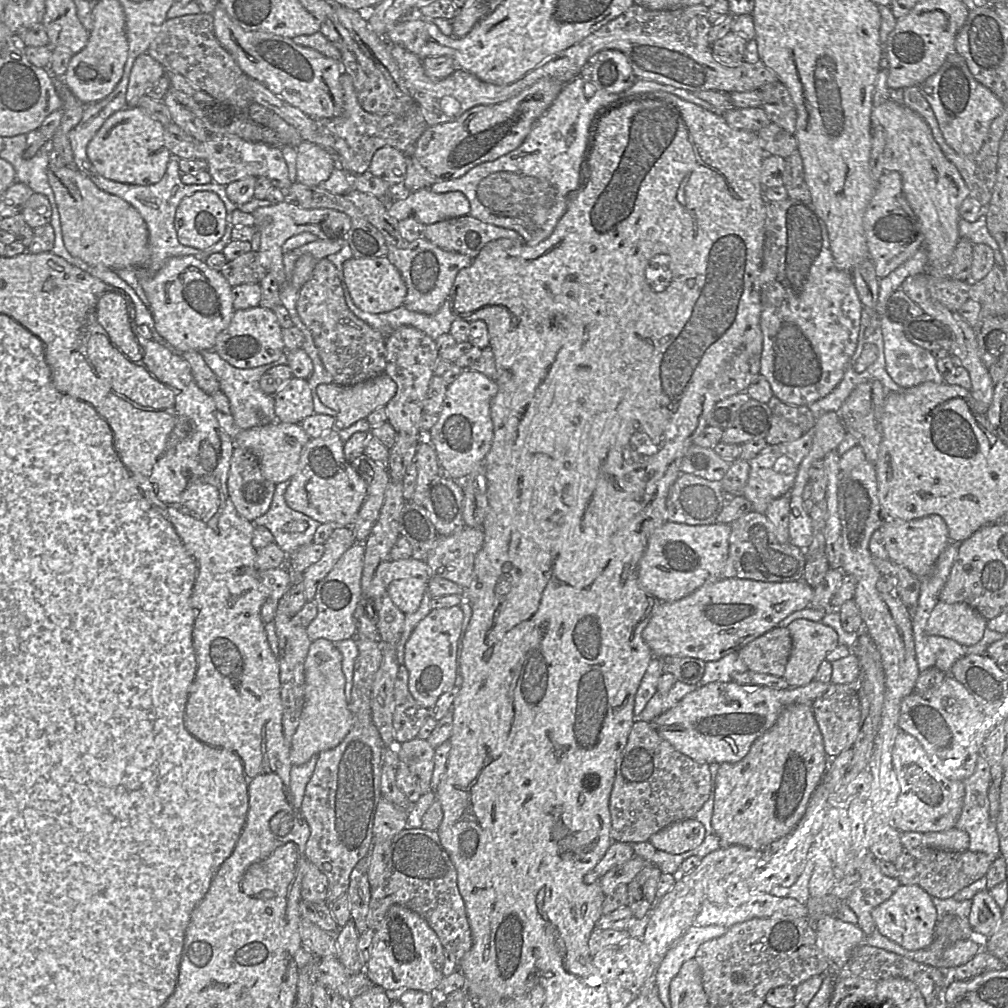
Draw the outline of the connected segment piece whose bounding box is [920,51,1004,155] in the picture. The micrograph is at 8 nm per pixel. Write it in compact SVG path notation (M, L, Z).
M956 51L920 88L931 106L943 139L960 155L977 153L988 136L993 120L1004 111L1002 101L974 78L964 58Z

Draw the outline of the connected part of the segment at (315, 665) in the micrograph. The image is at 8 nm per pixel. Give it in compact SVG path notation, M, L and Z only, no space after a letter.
M325 638L312 641L304 663L304 675L304 705L290 744L292 765L303 765L321 752L336 747L353 724L345 694L342 654L333 642Z

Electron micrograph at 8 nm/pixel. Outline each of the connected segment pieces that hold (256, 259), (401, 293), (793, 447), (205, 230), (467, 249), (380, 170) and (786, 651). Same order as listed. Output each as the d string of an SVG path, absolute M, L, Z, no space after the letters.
M250 251L232 261L228 261L220 273L232 286L258 284L265 277L267 270L263 266L260 253Z
M387 256L377 258L351 258L342 265L342 277L346 292L353 304L360 310L379 314L403 305L407 287L397 268Z
M815 427L797 440L767 445L757 456L749 460L750 471L742 495L752 504L754 512L764 514L774 499L785 495L792 489L799 466L809 453L814 437Z
M198 191L182 199L175 214L180 244L207 249L221 240L227 227L224 202L214 192Z
M469 215L427 225L425 238L443 250L460 253L472 259L486 244L501 238L525 243L517 232L482 222Z
M382 147L374 153L368 172L392 187L401 187L406 177L408 158L406 153L396 148Z
M775 627L737 652L748 671L782 677L792 649L787 628Z

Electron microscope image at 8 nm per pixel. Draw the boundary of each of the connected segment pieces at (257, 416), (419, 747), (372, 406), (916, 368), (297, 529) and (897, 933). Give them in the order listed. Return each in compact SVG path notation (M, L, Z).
M212 350L201 352L207 366L215 373L220 390L227 396L232 416L236 425L242 430L248 430L257 426L264 426L276 422L274 412L274 397L264 393L259 385L261 376L270 368L285 365L287 363L287 354L284 353L278 360L250 369L239 369L230 365L223 360L217 353Z
M414 738L397 747L399 763L407 765L420 782L422 793L430 791L430 781L434 768L434 751L427 739Z
M384 373L351 386L334 382L320 384L316 394L323 405L336 412L335 429L341 430L366 419L377 408L385 407L396 390L396 383Z
M878 316L883 337L883 352L888 375L900 388L911 388L925 382L943 382L934 354L910 342L901 323Z
M290 480L275 484L271 505L266 513L251 521L254 526L268 528L274 542L290 555L298 547L312 542L320 523L309 516L291 509L285 500Z
M899 884L888 899L871 912L876 929L906 950L920 950L929 946L935 938L938 919L932 897L918 885Z

